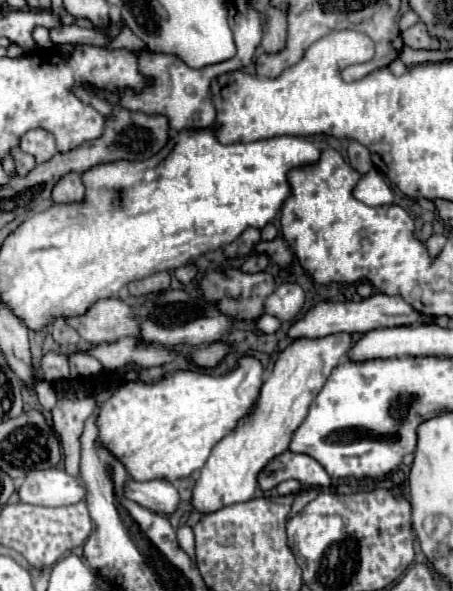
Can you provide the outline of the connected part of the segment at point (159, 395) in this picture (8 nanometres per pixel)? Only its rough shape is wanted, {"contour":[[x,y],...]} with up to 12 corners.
{"contour":[[264,367],[168,373],[100,403],[134,481],[176,481],[256,401]]}

